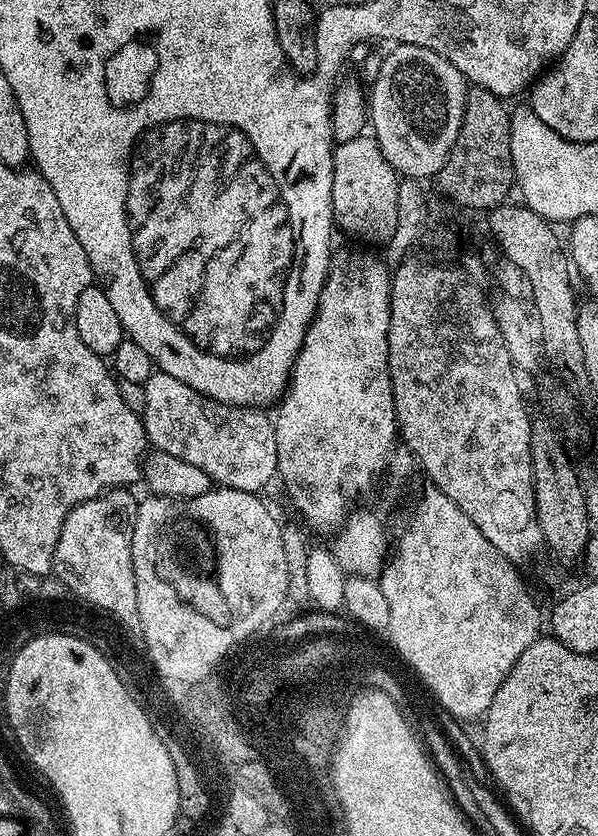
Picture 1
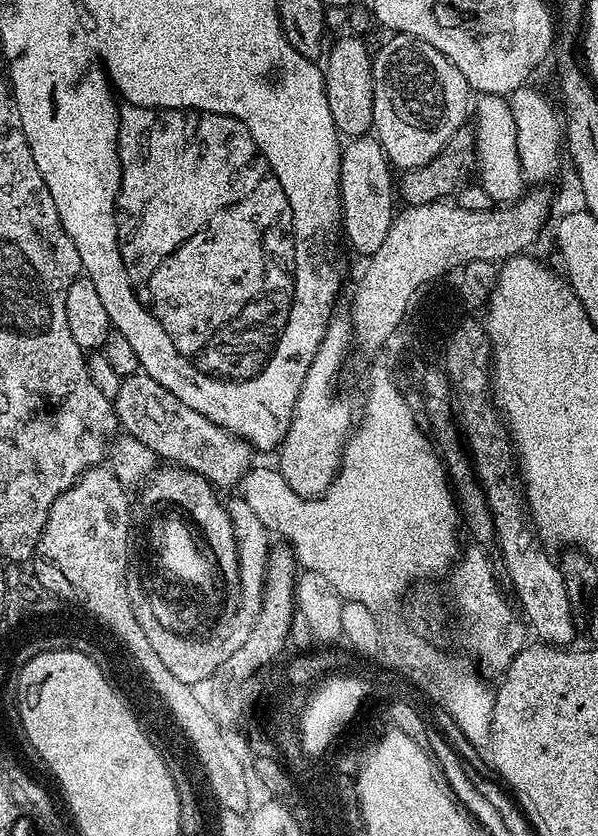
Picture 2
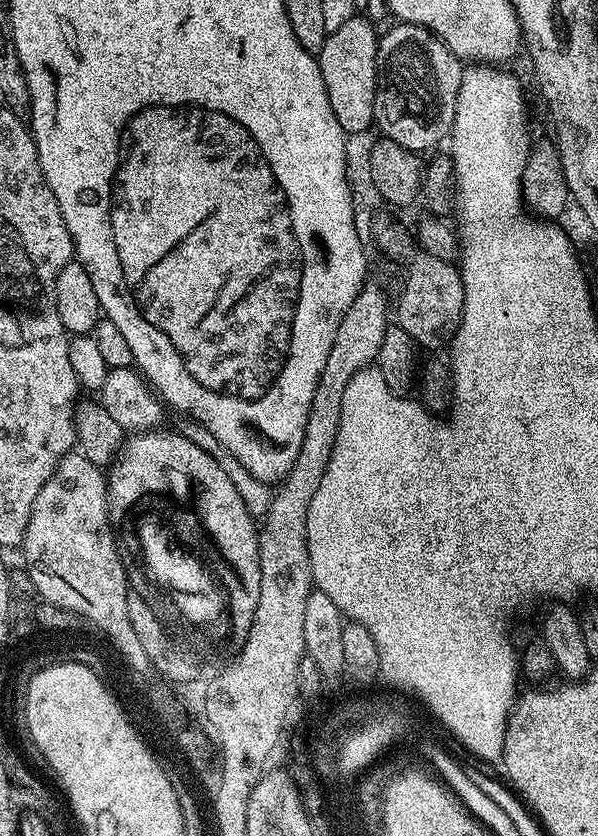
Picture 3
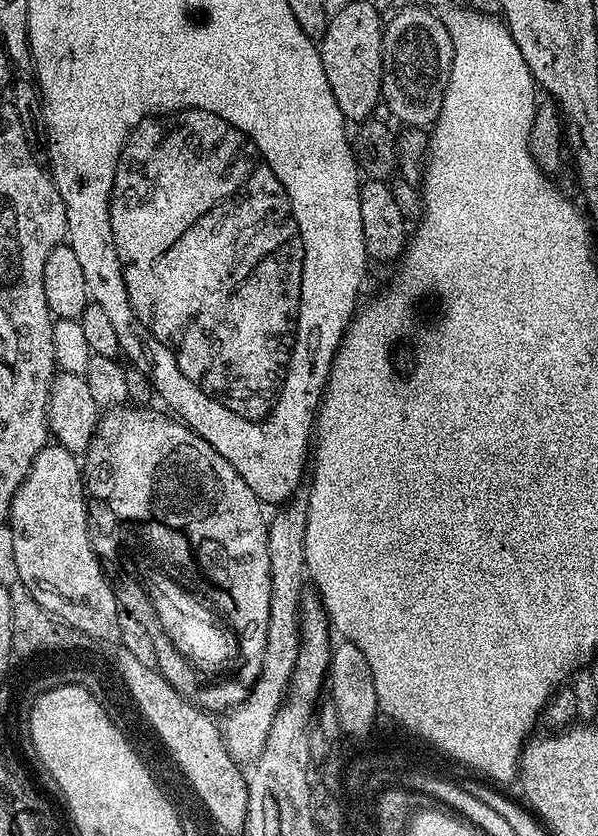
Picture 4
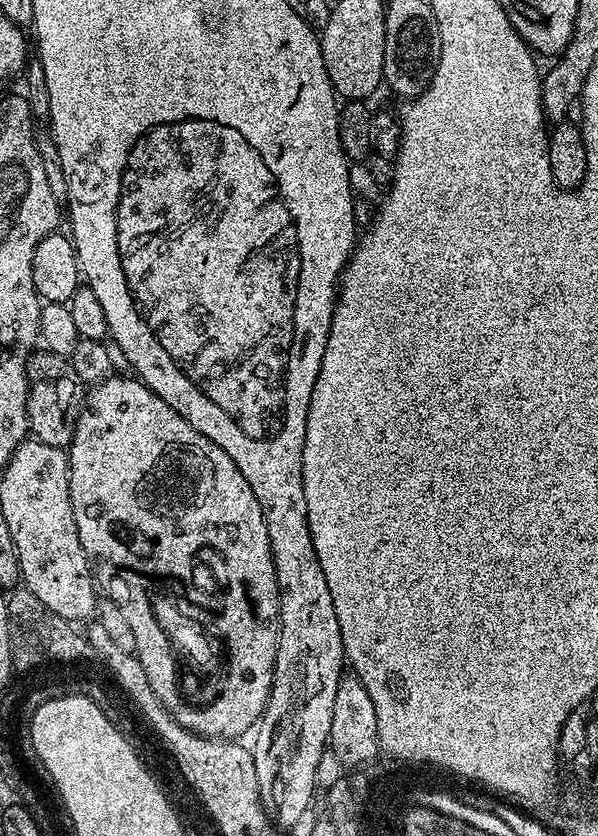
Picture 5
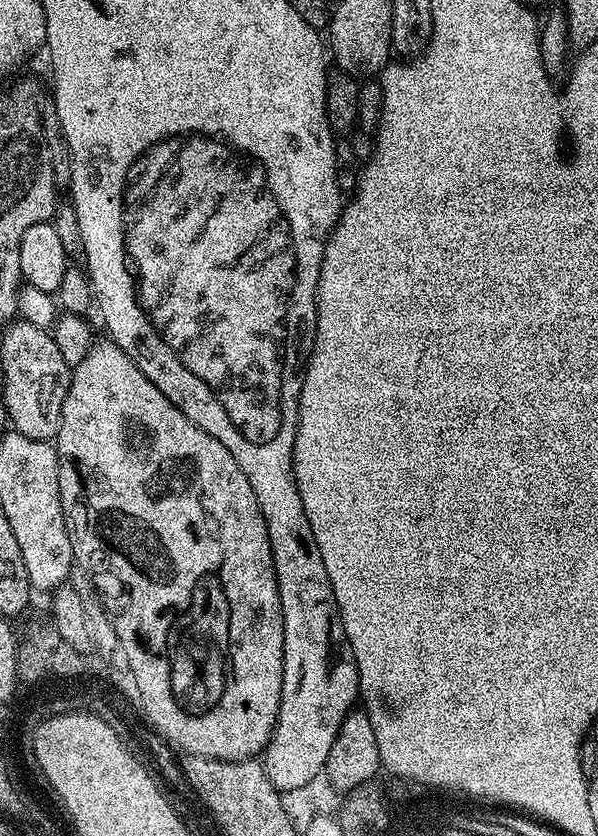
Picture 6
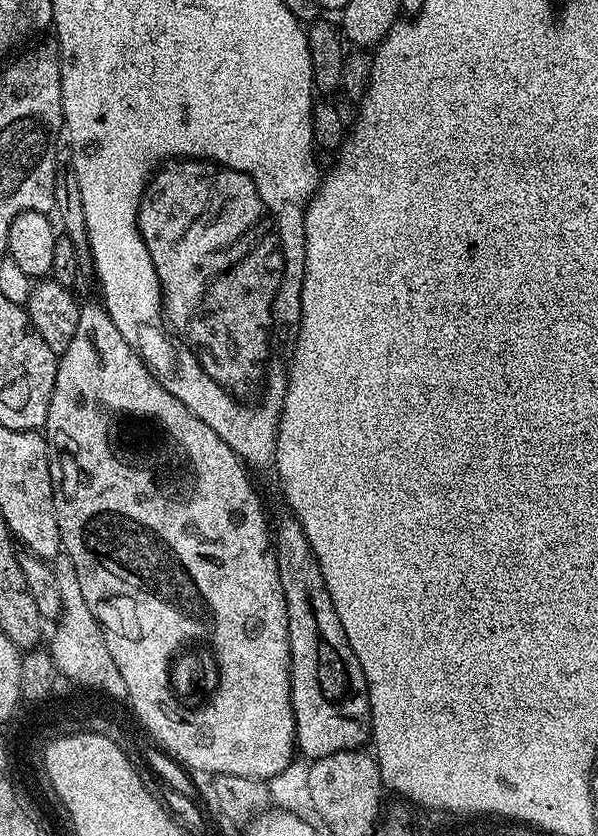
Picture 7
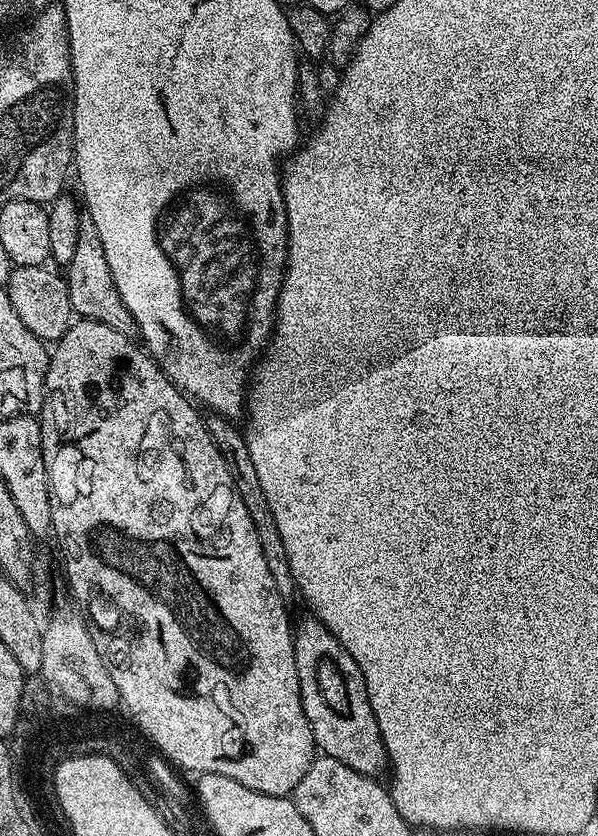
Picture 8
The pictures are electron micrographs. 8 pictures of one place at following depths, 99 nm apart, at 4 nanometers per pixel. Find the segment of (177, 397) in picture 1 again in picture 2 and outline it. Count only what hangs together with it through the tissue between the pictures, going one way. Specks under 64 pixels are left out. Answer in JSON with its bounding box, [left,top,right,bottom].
[114,374,254,489]

